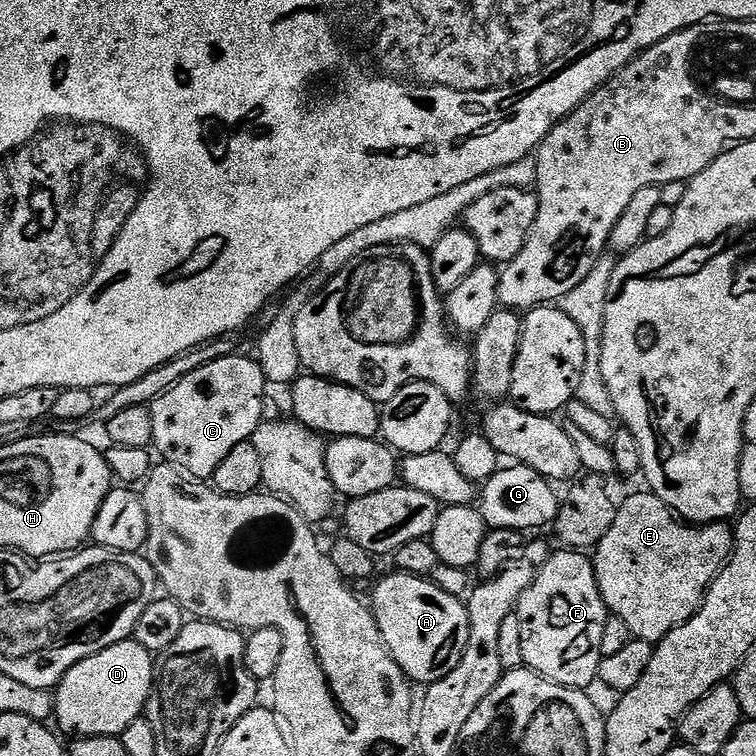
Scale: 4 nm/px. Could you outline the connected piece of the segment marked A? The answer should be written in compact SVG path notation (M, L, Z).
M393 571L393 576L384 576L377 579L376 593L370 599L372 615L375 616L380 633L388 652L396 659L398 666L404 671L409 681L420 686L427 686L446 678L458 662L462 662L462 654L466 650L466 642L470 634L470 622L468 621L468 609L465 601L458 596L446 594L431 579L422 576L408 576L402 571Z

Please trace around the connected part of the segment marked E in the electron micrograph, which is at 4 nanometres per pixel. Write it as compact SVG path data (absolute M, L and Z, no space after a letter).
M643 490L621 503L606 536L594 548L596 581L609 613L620 616L638 640L659 642L678 626L686 623L700 609L704 596L720 569L732 554L734 532L727 523L693 526L667 508L651 491Z

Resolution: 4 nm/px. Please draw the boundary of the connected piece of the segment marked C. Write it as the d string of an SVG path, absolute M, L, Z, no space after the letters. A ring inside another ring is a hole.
M233 354L226 358L218 358L194 370L194 374L186 374L182 382L166 390L150 406L154 418L152 442L155 451L157 453L160 451L164 455L161 457L167 463L177 464L180 471L187 472L189 476L201 482L211 481L218 466L222 466L222 462L226 459L226 454L230 454L234 446L251 440L263 421L262 400L266 395L266 381L260 369L259 359L249 356Z

